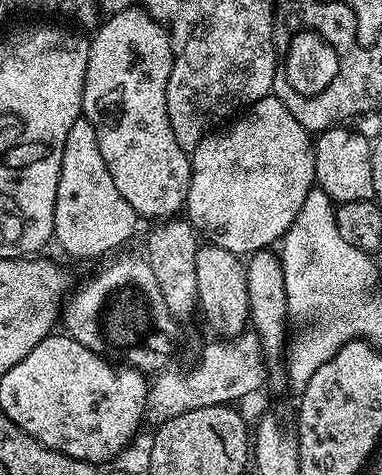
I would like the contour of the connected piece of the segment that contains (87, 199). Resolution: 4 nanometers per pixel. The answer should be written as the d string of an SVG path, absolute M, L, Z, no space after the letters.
M85 116L77 117L67 135L67 143L63 143L63 163L55 195L55 241L61 244L63 252L73 257L101 257L131 240L137 224L137 212L119 195L119 191L115 191L115 179L111 179L109 165L103 163L103 151L99 151L99 139L95 139L95 127L91 127Z

